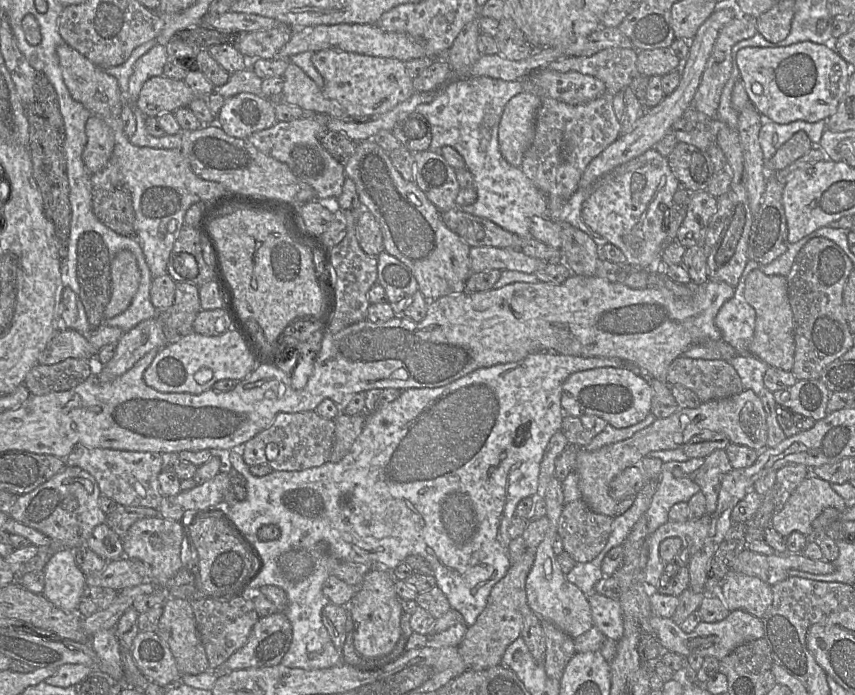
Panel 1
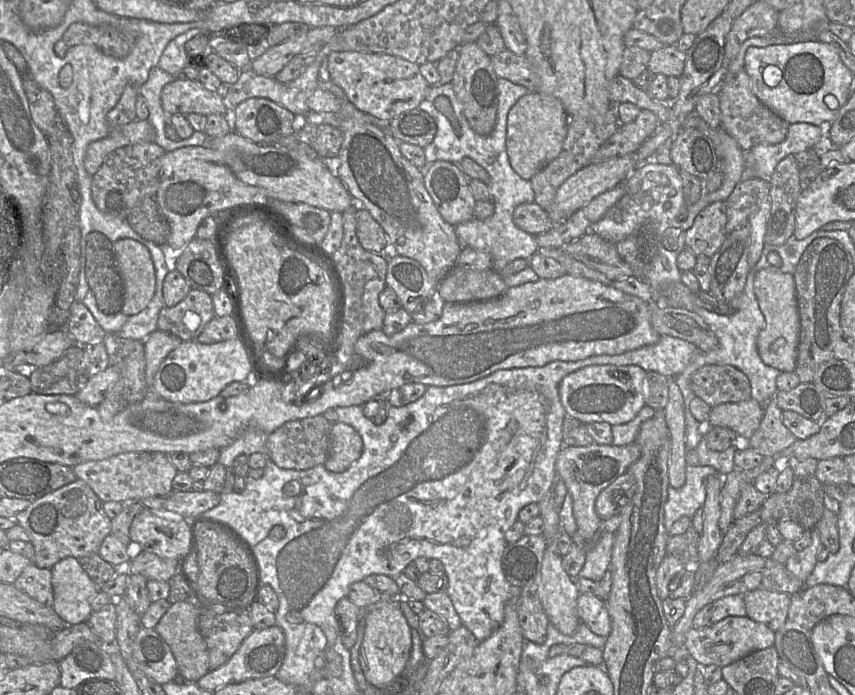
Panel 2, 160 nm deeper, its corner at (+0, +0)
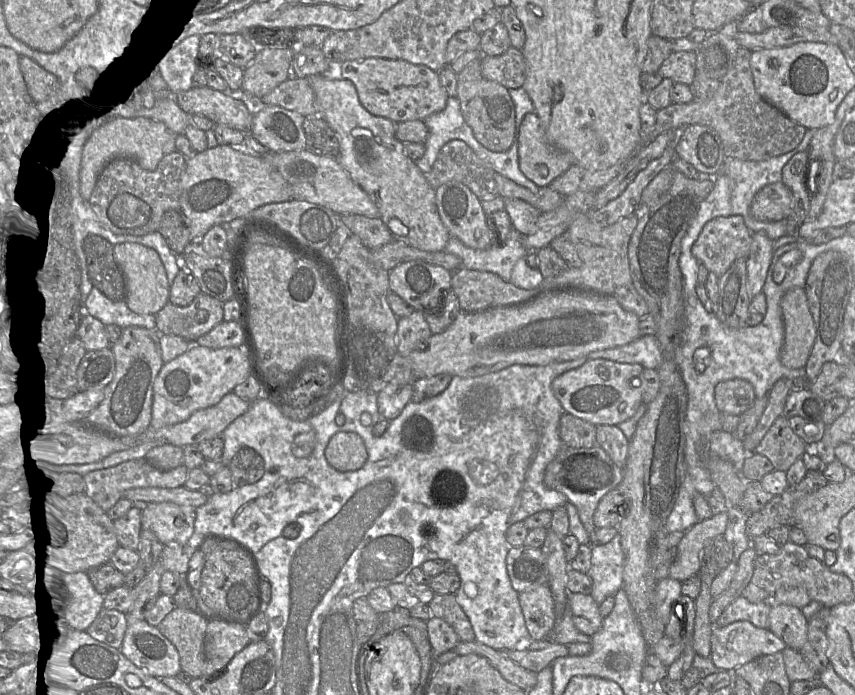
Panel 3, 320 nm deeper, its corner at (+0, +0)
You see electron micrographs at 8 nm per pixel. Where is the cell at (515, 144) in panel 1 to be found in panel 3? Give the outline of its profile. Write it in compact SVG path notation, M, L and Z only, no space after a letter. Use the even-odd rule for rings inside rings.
M535 112L527 113L520 125L518 138L519 168L529 180L539 187L547 187L562 175L574 162L573 157L551 145L544 131L540 118Z

